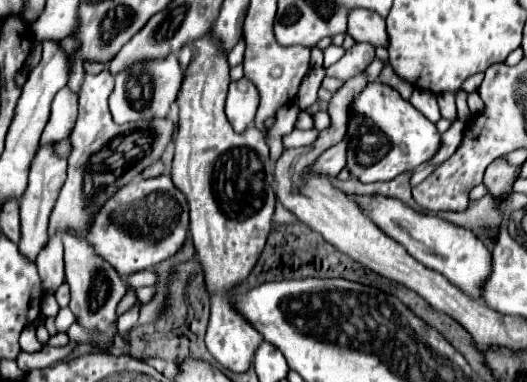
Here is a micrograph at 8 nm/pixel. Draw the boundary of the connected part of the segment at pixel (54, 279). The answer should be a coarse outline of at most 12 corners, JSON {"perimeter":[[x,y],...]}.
{"perimeter":[[57,232],[42,254],[36,268],[42,288],[54,294],[64,282],[64,247]]}

